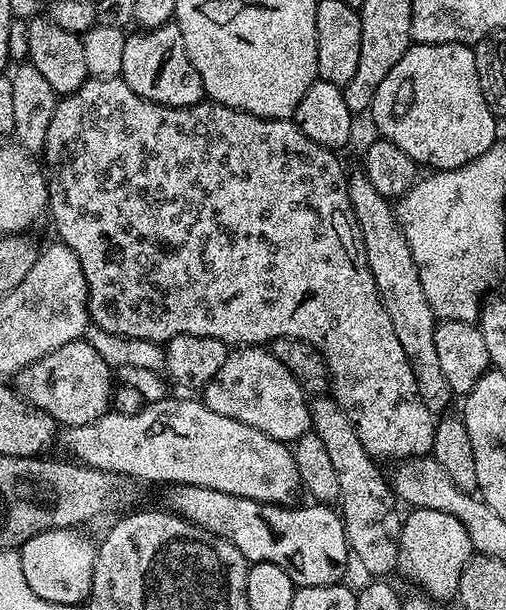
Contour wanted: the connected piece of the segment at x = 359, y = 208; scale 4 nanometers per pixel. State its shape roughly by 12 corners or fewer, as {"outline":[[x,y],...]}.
{"outline":[[360,170],[348,193],[382,306],[432,413],[442,374],[418,266],[393,207]]}

